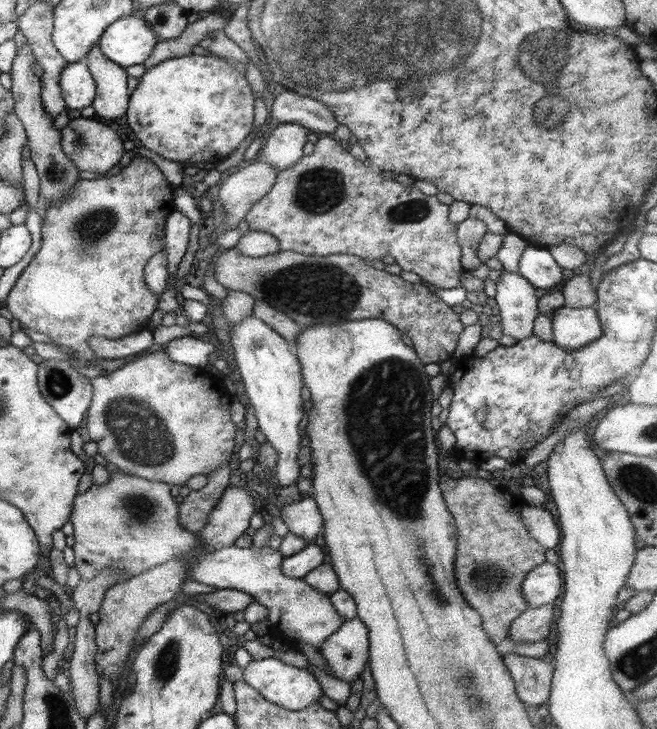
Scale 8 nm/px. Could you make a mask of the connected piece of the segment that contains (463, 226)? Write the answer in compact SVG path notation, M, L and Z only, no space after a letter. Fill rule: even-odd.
M469 216L457 225L457 239L461 246L461 263L468 271L476 270L482 262L477 250L482 237L488 233L486 225L474 216Z

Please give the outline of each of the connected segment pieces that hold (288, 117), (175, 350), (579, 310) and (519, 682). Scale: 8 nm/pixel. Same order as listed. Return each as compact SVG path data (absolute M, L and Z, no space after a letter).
M285 89L275 93L272 117L278 123L294 123L310 132L334 132L339 123L323 102Z
M191 335L176 338L167 345L166 354L170 360L190 367L200 367L202 370L210 365L208 357L215 349L209 342L198 337L193 338Z
M595 306L560 307L551 315L554 344L566 352L580 350L602 336L602 326Z
M512 652L505 654L503 661L515 682L517 695L526 707L533 710L546 704L551 693L552 663Z

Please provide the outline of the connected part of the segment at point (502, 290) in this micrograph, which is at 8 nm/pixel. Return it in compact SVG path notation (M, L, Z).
M502 271L497 282L496 295L497 305L500 309L500 323L502 323L502 336L510 336L516 341L526 340L533 336L534 321L539 314L539 297L536 289L524 276L517 272Z

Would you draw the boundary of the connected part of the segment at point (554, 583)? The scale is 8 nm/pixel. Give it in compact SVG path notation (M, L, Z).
M548 562L534 567L521 582L521 589L530 609L552 604L562 590L560 570Z

